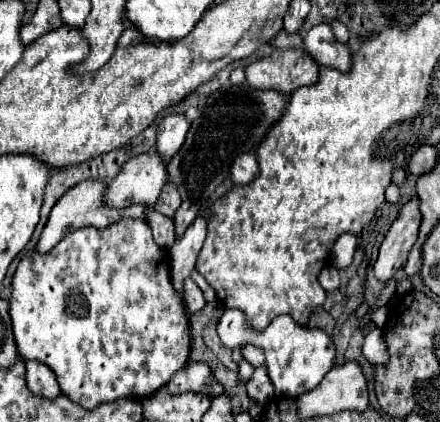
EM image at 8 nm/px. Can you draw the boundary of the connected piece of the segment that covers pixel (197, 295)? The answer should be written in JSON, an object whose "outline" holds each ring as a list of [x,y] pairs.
{"outline":[[[183,283],[183,293],[185,293],[185,301],[187,301],[191,315],[199,313],[205,307],[205,299],[203,299],[203,295],[195,283]]]}

